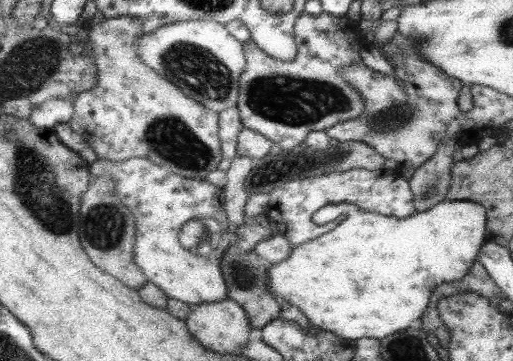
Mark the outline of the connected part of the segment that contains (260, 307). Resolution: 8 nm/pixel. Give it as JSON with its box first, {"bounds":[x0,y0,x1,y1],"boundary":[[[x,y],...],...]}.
{"bounds":[219,217,282,328],"boundary":[[[266,217],[244,218],[243,223],[234,230],[235,241],[224,249],[219,260],[219,269],[222,271],[224,282],[227,285],[227,298],[239,303],[248,314],[251,328],[262,328],[267,322],[275,319],[282,312],[282,303],[278,301],[269,289],[268,270],[270,265],[261,261],[254,254],[258,242],[271,237],[271,230]]]}

